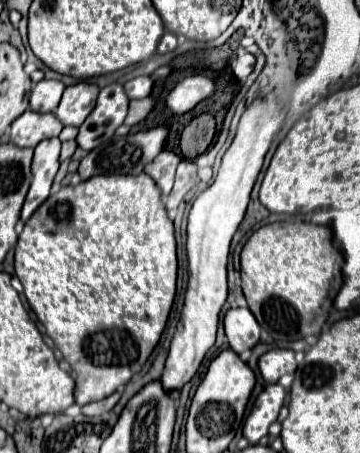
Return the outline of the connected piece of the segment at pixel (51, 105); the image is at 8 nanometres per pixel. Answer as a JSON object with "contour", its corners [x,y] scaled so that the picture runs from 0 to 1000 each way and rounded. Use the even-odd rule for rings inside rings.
{"contour":[[[117,174],[83,205],[83,241],[106,249],[150,245],[167,227],[178,201],[178,183],[156,174]]]}

